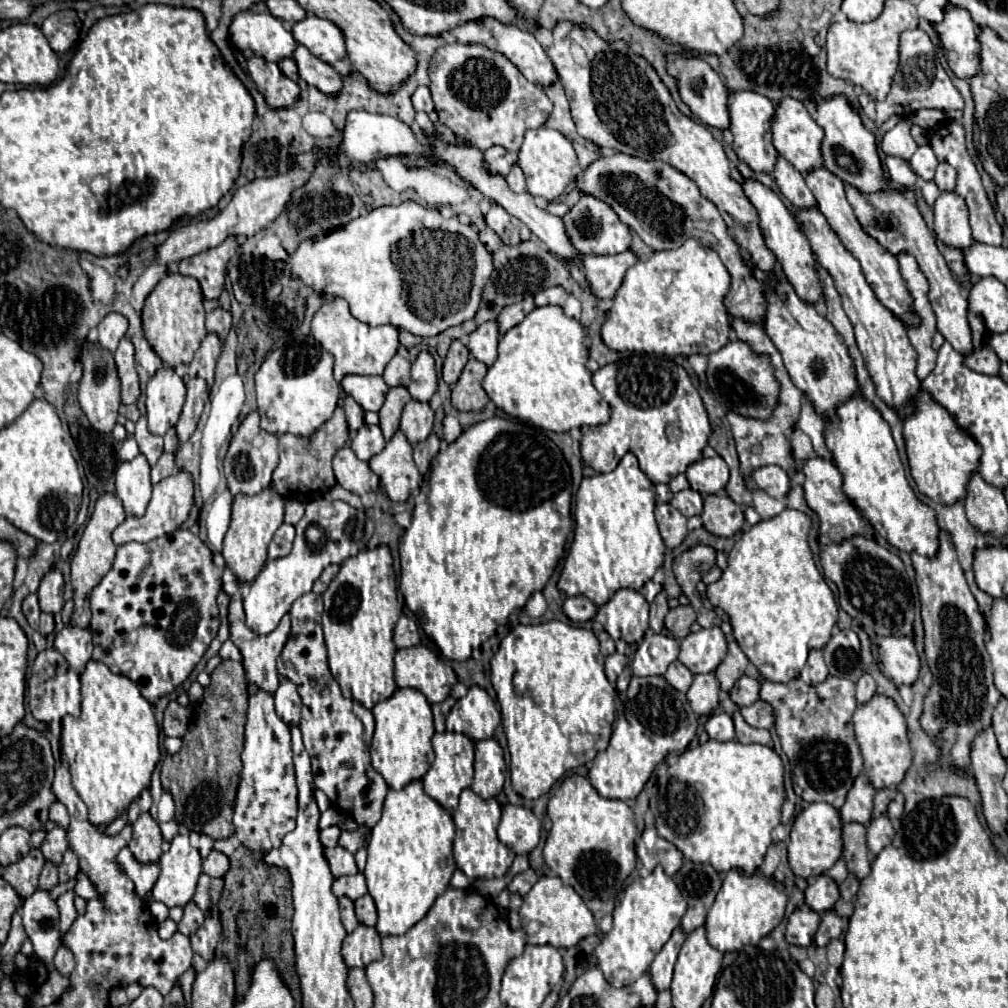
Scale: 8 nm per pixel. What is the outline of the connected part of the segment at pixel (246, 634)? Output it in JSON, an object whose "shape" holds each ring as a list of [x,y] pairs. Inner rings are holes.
{"shape":[[[233,601],[229,605],[229,625],[231,625],[231,641],[239,647],[241,655],[243,655],[243,667],[245,667],[245,677],[249,681],[249,685],[257,687],[257,689],[263,689],[267,693],[273,693],[279,685],[279,673],[277,673],[277,667],[275,667],[275,661],[277,657],[281,655],[285,643],[287,643],[287,637],[289,637],[289,631],[291,631],[291,619],[289,615],[285,615],[281,619],[281,623],[277,625],[275,631],[271,631],[269,635],[261,637],[257,633],[253,633],[247,625],[245,625],[245,613],[243,613],[243,605],[241,601]]]}

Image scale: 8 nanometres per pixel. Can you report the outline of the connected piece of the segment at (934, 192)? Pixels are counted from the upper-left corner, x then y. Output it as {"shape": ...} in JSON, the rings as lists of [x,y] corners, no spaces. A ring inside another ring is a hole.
{"shape":[[[927,181],[927,183],[921,183],[921,193],[923,193],[923,199],[927,201],[927,205],[931,207],[941,191],[937,189],[937,185],[933,181]]]}

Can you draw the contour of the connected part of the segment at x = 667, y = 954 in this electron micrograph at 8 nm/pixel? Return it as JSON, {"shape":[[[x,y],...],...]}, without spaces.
{"shape":[[[675,929],[673,935],[671,935],[671,939],[655,955],[655,959],[651,963],[651,969],[649,969],[649,975],[651,975],[653,987],[657,991],[669,989],[671,977],[673,977],[673,965],[675,965],[675,959],[677,959],[677,953],[679,953],[683,941],[685,941],[685,933],[681,929]]]}

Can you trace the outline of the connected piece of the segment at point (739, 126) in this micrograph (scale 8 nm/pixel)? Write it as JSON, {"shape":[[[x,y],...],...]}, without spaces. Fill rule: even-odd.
{"shape":[[[735,91],[729,93],[729,113],[731,113],[731,133],[733,133],[733,151],[741,161],[745,161],[755,173],[771,173],[775,169],[777,149],[771,141],[771,125],[775,119],[775,105],[753,91]]]}

